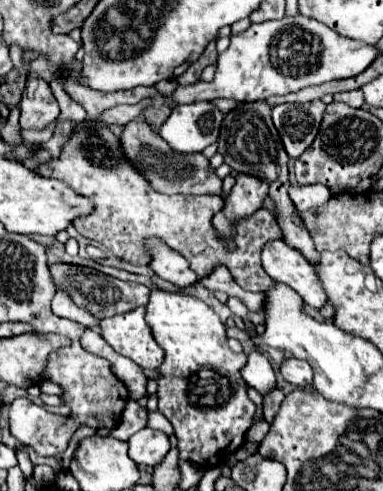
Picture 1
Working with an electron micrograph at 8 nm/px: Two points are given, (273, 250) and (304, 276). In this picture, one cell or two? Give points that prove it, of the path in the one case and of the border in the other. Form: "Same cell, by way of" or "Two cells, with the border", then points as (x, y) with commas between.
Same cell, by way of (299, 269)

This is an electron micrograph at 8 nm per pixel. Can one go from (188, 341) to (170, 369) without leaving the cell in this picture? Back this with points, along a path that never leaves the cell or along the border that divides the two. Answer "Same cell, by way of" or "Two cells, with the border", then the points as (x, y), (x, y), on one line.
Same cell, by way of (181, 356)

